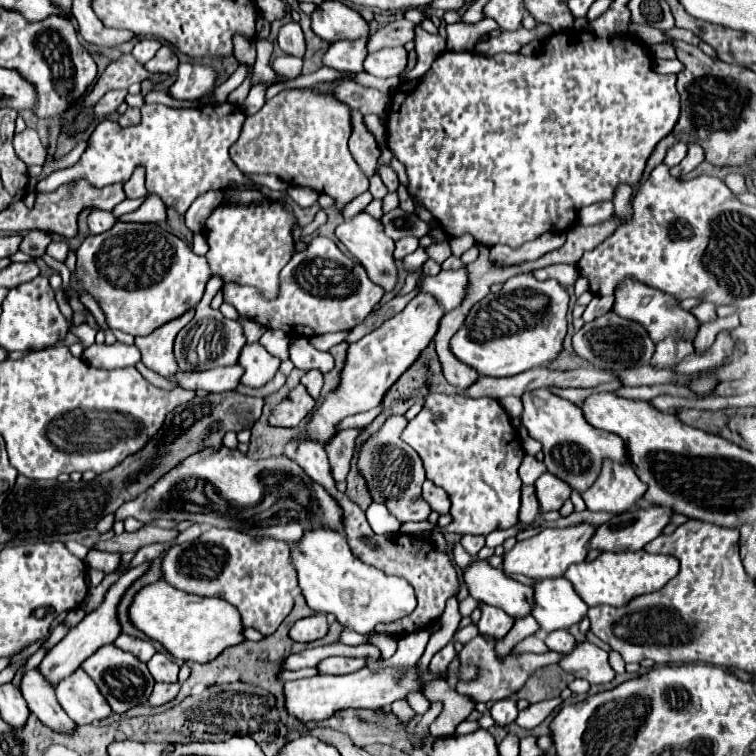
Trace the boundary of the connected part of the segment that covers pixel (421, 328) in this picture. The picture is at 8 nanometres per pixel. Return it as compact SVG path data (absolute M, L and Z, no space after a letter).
M417 294L399 314L385 320L377 330L363 336L359 342L351 344L347 350L347 364L341 372L341 384L331 392L325 402L317 408L307 426L307 438L327 442L335 434L335 426L349 414L367 412L383 400L383 394L391 384L417 360L421 350L435 336L439 320L445 312L437 300L429 294Z

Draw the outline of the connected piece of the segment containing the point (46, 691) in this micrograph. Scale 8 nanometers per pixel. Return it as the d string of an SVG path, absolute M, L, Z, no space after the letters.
M37 670L27 672L19 688L29 704L29 710L53 732L73 734L77 730L77 724L61 710L61 704L55 696L55 688Z

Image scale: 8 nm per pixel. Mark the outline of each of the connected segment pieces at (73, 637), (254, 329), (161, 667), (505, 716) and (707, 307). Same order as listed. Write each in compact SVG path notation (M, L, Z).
M143 564L143 566L131 568L129 572L125 572L125 574L109 588L109 592L105 594L103 604L101 604L97 610L93 610L91 614L87 614L75 628L69 630L69 634L67 634L59 644L55 644L55 646L45 654L45 658L41 660L41 664L37 666L37 670L41 670L41 674L45 674L45 678L49 678L49 682L53 682L53 684L57 686L57 682L61 682L61 678L73 674L73 670L77 670L85 658L89 658L93 652L97 652L103 644L111 644L111 642L119 636L121 628L119 628L119 622L117 622L117 604L119 604L123 592L131 586L133 580L137 580L137 578L147 570L147 566L149 566L149 564Z
M243 320L241 322L243 328L245 328L245 336L247 336L247 342L257 342L261 338L261 334L265 334L267 328L263 326L257 326L257 322L249 322L249 320Z
M155 654L149 662L149 672L153 676L155 682L165 682L165 684L173 684L177 682L177 672L179 672L179 664L171 658L167 658L165 654Z
M513 698L509 700L499 700L491 706L491 716L497 726L509 726L517 718L517 704Z
M701 302L701 304L699 304L697 308L693 308L691 312L699 318L699 322L711 322L711 320L717 318L715 306L713 306L713 304L707 304L707 302Z

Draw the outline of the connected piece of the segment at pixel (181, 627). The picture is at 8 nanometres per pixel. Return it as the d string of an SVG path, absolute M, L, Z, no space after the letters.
M157 580L141 588L129 606L131 624L147 638L157 640L177 660L209 662L221 650L243 642L243 626L237 608L221 598L205 598L175 590L173 586Z

